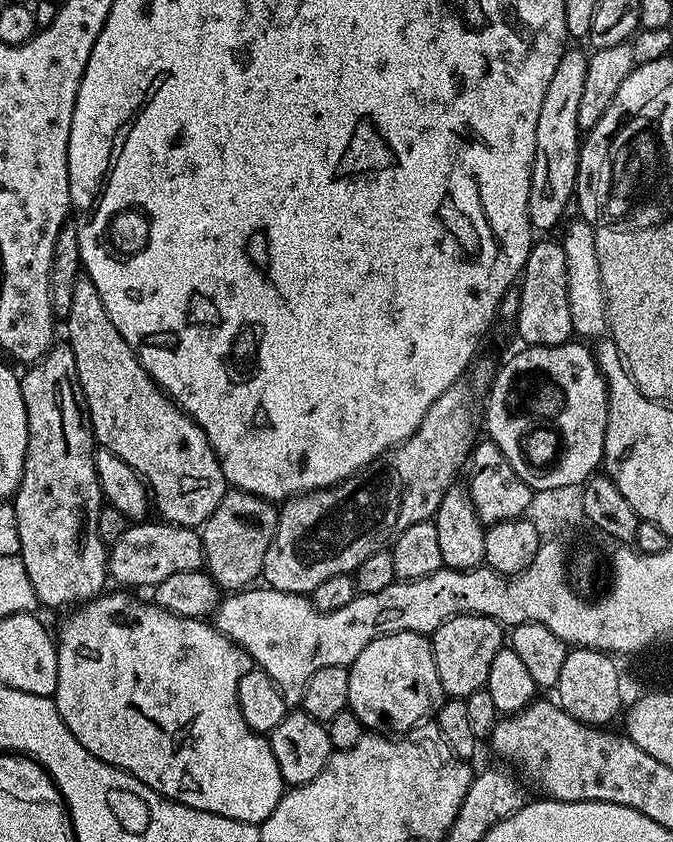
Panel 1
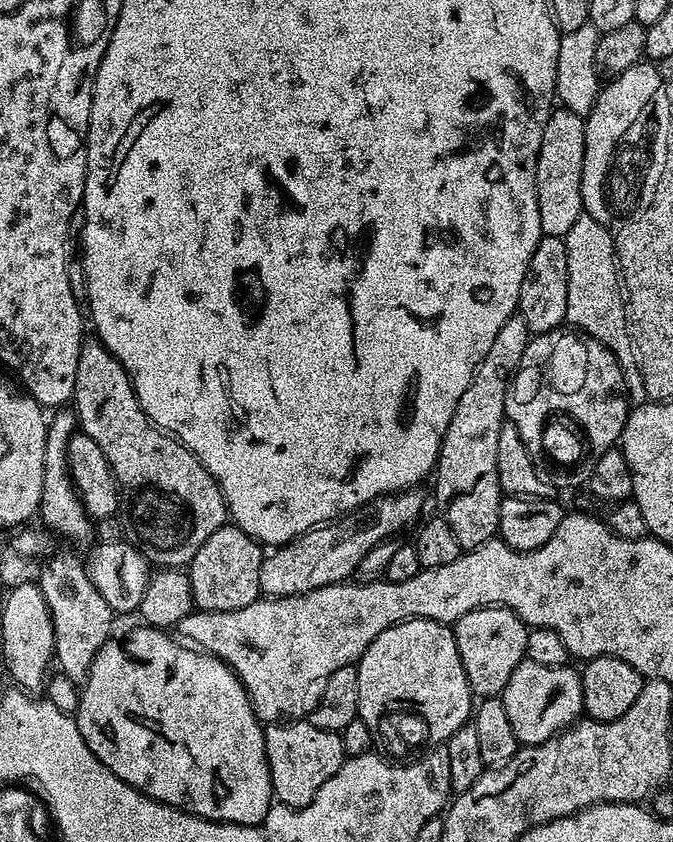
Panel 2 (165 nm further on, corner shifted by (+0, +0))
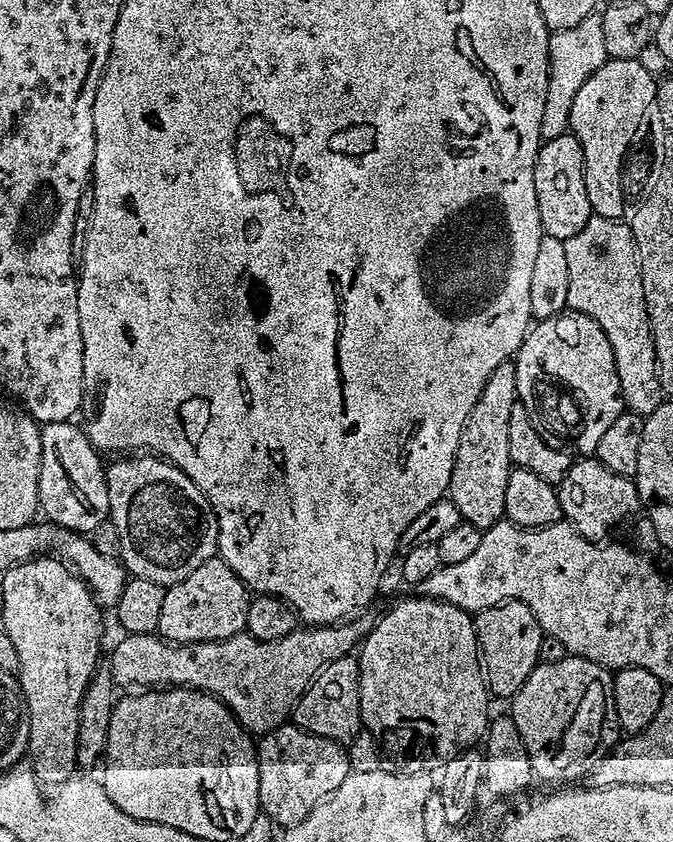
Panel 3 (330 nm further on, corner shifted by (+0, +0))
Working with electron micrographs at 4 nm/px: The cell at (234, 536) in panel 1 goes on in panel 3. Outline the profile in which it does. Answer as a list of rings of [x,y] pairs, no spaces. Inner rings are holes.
[[[207,560],[198,566],[198,570],[186,574],[186,578],[165,591],[155,631],[173,644],[214,642],[239,636],[245,631],[249,599],[248,585],[236,577],[234,570],[230,570],[224,560]]]

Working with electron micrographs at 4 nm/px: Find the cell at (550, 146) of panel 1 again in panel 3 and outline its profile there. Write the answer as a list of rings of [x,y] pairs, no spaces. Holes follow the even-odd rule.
[[[567,131],[558,138],[543,141],[534,162],[534,194],[540,215],[540,225],[544,227],[545,236],[553,236],[566,241],[574,238],[574,234],[578,234],[578,230],[586,226],[586,222],[594,215],[594,200],[593,197],[592,200],[588,197],[588,192],[590,192],[590,185],[584,177],[584,155],[578,138],[573,136],[571,131]]]

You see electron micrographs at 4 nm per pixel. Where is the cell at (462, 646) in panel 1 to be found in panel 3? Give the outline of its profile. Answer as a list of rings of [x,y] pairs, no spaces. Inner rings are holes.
[[[506,600],[493,608],[484,608],[475,613],[476,646],[480,649],[480,663],[484,683],[493,697],[511,698],[523,686],[526,678],[541,663],[540,647],[544,633],[538,626],[538,618],[520,600]]]

